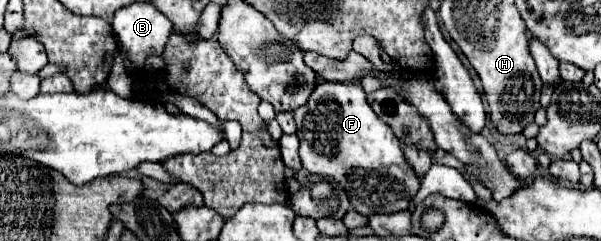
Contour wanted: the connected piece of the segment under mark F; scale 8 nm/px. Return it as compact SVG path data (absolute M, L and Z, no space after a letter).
M321 82L315 86L313 94L309 96L309 102L305 106L293 110L293 118L295 118L295 126L297 126L295 134L301 142L299 154L301 154L303 168L309 170L311 174L335 178L345 188L351 204L355 206L355 210L359 214L373 216L373 214L389 214L389 212L405 210L407 202L417 194L421 180L407 166L407 160L401 150L401 142L393 136L389 126L385 126L385 122L381 122L381 118L377 118L377 114L367 104L361 84Z

